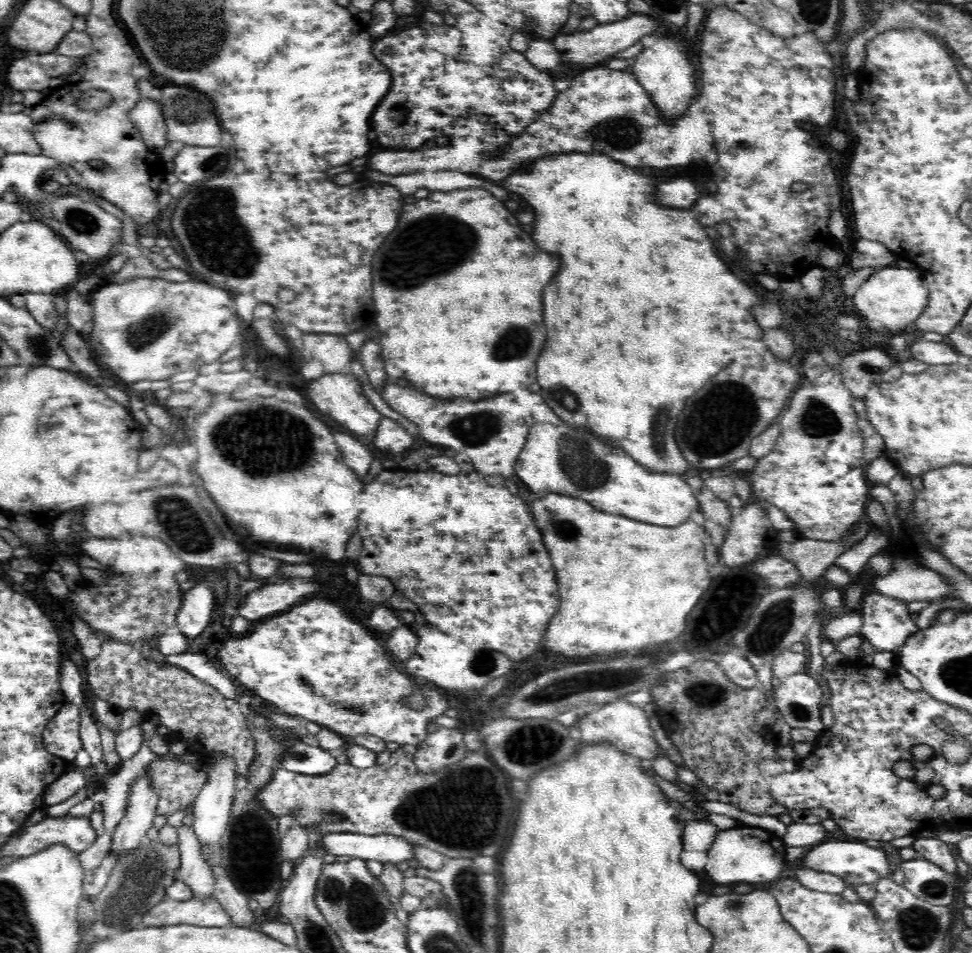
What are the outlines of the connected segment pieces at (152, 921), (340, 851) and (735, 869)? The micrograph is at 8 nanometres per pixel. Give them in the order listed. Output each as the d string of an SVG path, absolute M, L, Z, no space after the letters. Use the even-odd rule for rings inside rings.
M214 896L186 901L174 901L165 897L162 903L142 918L142 926L166 927L178 924L226 927L232 925L232 920Z
M356 832L325 833L318 841L326 854L350 856L352 859L399 863L414 858L412 845L404 838L390 834L366 836Z
M741 825L732 830L719 830L714 837L712 846L707 850L708 860L705 870L710 878L714 878L720 884L728 882L774 882L774 878L785 877L786 873L786 846L783 839L762 829Z

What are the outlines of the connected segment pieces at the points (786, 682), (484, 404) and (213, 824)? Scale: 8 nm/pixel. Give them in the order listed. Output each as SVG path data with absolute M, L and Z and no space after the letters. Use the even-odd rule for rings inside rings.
M806 673L781 678L775 692L775 704L783 720L791 728L807 728L820 734L825 726L820 713L822 690L818 682Z
M384 382L380 395L394 411L420 428L422 439L464 453L473 462L475 470L484 477L510 479L532 426L537 423L562 424L562 420L550 412L540 392L528 390L492 395L484 400L450 400Z
M224 753L221 757L218 757L207 771L207 781L193 802L192 815L194 823L192 829L194 829L196 837L198 837L201 847L220 847L222 835L228 829L231 808L235 799L239 779L238 774L236 774L234 759L232 759L230 753Z

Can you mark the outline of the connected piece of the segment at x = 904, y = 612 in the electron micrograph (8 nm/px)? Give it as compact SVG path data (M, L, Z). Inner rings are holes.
M876 591L863 597L860 612L862 627L859 635L866 638L877 651L898 652L907 638L918 631L910 617L908 603Z

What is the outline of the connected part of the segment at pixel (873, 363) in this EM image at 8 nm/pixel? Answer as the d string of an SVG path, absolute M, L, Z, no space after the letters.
M864 350L864 352L852 352L844 356L844 382L850 388L850 382L858 384L860 388L850 392L854 399L862 399L869 388L878 386L882 380L882 374L892 366L889 354L882 350Z

